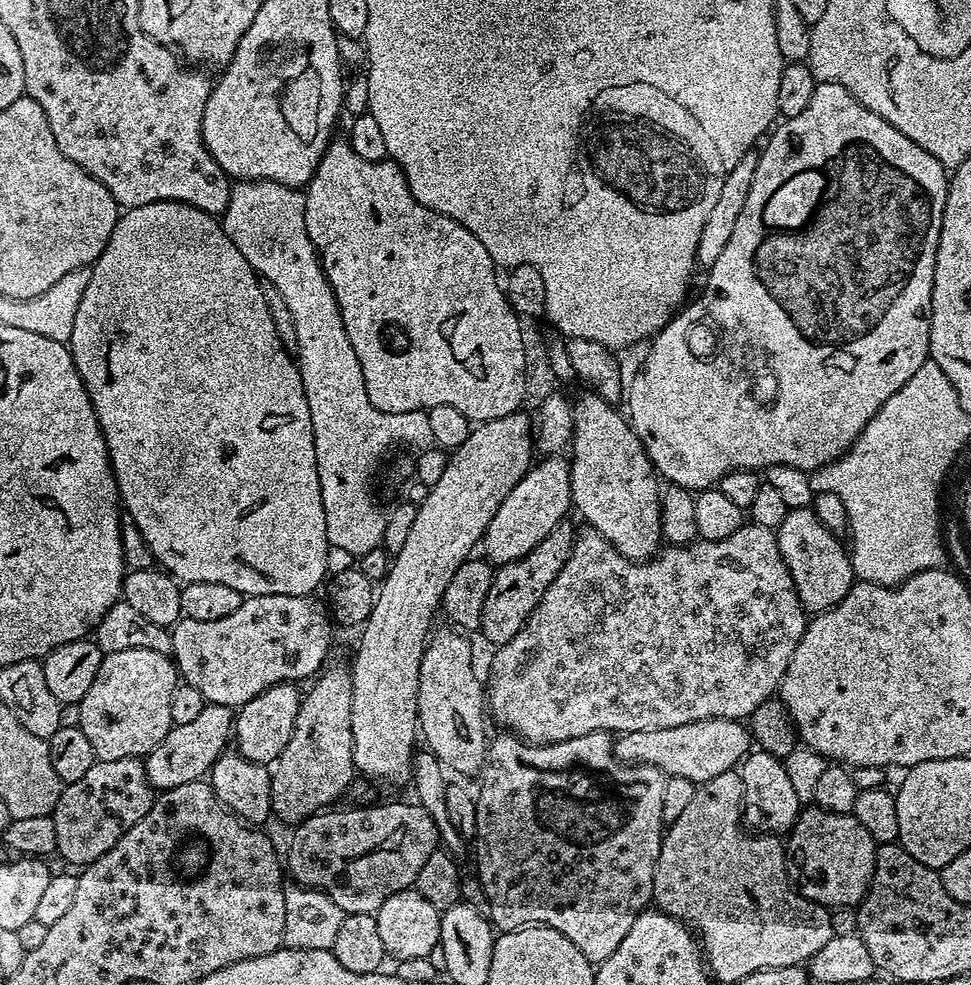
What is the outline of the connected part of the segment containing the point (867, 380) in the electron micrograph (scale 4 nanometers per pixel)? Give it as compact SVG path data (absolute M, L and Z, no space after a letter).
M817 84L814 98L810 98L806 110L802 110L802 114L797 116L789 116L780 123L771 129L770 135L767 137L767 140L769 139L768 145L759 149L758 170L754 170L754 182L750 182L750 195L746 198L746 206L742 206L742 214L738 214L738 222L734 222L734 230L730 233L730 242L726 242L722 254L718 254L718 262L714 262L714 266L707 269L708 281L705 282L704 289L700 292L700 300L694 301L695 299L693 299L687 306L681 307L669 320L668 325L651 337L650 343L647 345L647 348L649 347L648 353L644 356L644 365L637 370L632 384L630 380L626 388L626 404L628 400L626 419L632 425L636 437L642 442L648 457L652 459L652 467L665 481L689 490L711 488L728 472L737 470L765 470L764 468L772 468L775 464L785 464L788 468L797 468L800 472L811 474L817 468L824 468L833 460L839 460L851 448L856 437L863 432L864 427L870 422L870 418L874 418L874 414L878 414L878 410L884 405L886 398L890 398L890 394L894 394L899 388L906 386L906 382L910 382L910 378L914 378L914 374L930 356L928 347L930 346L930 326L932 325L934 262L938 254L938 238L942 230L942 214L946 206L946 194L950 179L942 162L938 162L938 158L934 158L934 154L926 154L926 150L922 150L922 146L918 146L918 142L910 142L910 138L906 138L906 134L902 134L902 130L894 130L894 126L890 126L890 122L886 122L886 118L878 118L878 114L874 114L874 110L866 110L866 106L862 106L849 92L842 90L842 86L837 84Z

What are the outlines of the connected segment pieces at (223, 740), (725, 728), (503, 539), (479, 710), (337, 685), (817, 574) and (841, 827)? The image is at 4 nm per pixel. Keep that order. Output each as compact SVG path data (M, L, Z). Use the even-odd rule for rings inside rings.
M205 703L202 714L191 722L173 724L172 728L158 742L158 746L143 761L145 772L153 789L167 790L174 786L182 786L186 782L204 780L216 765L216 759L225 755L227 746L234 736L233 709L221 704Z
M722 718L686 722L686 726L670 726L666 730L630 732L623 740L623 755L629 761L653 764L665 777L690 778L697 786L705 784L710 778L718 778L718 774L733 771L754 744L747 727L741 721Z
M558 454L535 463L519 480L518 484L506 496L498 513L494 514L484 531L482 549L485 557L496 566L509 564L524 557L544 540L546 534L565 521L565 516L572 508L572 483L569 461Z
M437 627L429 635L422 654L420 673L418 674L418 694L416 695L416 718L418 732L426 743L427 751L440 759L440 763L456 772L481 771L486 760L486 739L484 740L484 716L486 720L486 688L476 677L476 668L472 665L472 648L463 631L455 627Z
M328 666L311 684L312 689L303 693L298 718L294 722L294 734L280 755L276 766L280 768L273 767L270 772L275 819L289 820L292 826L335 805L332 803L343 794L354 777L354 686L351 671L347 667Z
M789 507L786 518L775 529L778 550L790 570L794 590L801 604L809 613L825 612L839 604L840 600L852 589L854 573L852 558L840 543L841 537L835 536L812 511L811 507Z
M817 806L805 807L786 836L787 855L800 867L804 879L798 884L800 895L829 910L851 909L863 900L874 874L877 847L876 840L855 816L824 812Z

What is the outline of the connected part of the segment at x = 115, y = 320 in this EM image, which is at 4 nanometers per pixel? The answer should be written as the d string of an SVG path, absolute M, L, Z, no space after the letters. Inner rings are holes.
M159 200L150 202L146 206L127 209L117 220L102 254L90 268L90 283L86 285L86 294L82 294L82 302L78 306L78 314L74 318L74 330L70 341L70 351L74 358L74 366L90 394L90 402L96 411L102 434L106 438L108 457L112 463L112 473L116 475L116 488L120 492L123 511L127 519L134 521L142 538L146 538L146 546L156 558L156 564L169 576L176 577L177 581L189 584L190 582L222 582L222 586L231 586L245 596L269 596L270 594L286 594L287 596L310 596L317 590L316 587L325 583L328 572L328 552L330 545L326 538L326 510L322 510L322 486L318 486L318 458L314 454L314 430L310 426L310 406L306 406L306 390L302 386L299 363L294 359L293 353L287 352L278 338L278 330L274 326L274 318L270 318L270 306L266 306L266 298L260 289L261 277L242 258L242 250L230 242L224 232L223 223L208 212L198 210L189 204L174 202L173 200Z

